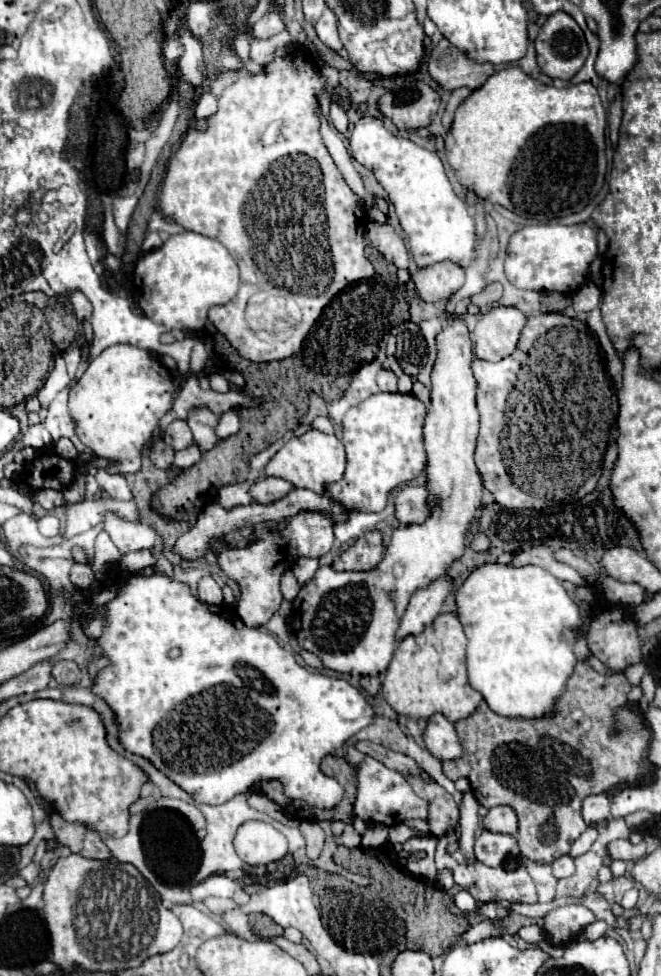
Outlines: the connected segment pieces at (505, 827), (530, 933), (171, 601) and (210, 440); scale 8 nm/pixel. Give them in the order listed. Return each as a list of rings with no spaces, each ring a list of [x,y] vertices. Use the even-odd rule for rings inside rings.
[[[493,807],[489,813],[483,817],[483,827],[493,833],[517,833],[517,815],[511,807]]]
[[[538,925],[522,927],[517,934],[526,942],[537,944],[542,937],[542,928]]]
[[[155,573],[151,577],[129,577],[127,585],[123,585],[121,593],[107,605],[107,617],[105,619],[107,619],[107,627],[105,627],[105,633],[99,639],[99,643],[105,649],[111,665],[99,671],[97,681],[93,683],[93,691],[99,697],[105,697],[109,707],[115,711],[117,723],[119,723],[119,737],[121,737],[121,743],[125,745],[127,751],[131,751],[135,755],[141,755],[141,757],[147,757],[171,781],[175,781],[181,789],[185,789],[189,795],[193,795],[195,803],[219,805],[219,803],[225,803],[239,793],[249,791],[249,787],[253,787],[261,781],[279,779],[283,783],[285,795],[291,797],[291,799],[301,799],[301,801],[307,801],[309,805],[321,807],[321,809],[331,809],[331,807],[339,805],[339,801],[343,797],[343,787],[337,779],[327,777],[325,773],[321,773],[319,765],[321,765],[325,755],[343,747],[343,743],[349,737],[353,737],[357,731],[361,731],[363,727],[367,727],[373,721],[375,711],[373,711],[371,703],[367,701],[367,697],[361,689],[353,687],[345,679],[328,675],[327,671],[311,669],[309,671],[309,668],[305,669],[303,665],[299,665],[295,661],[295,657],[287,649],[283,649],[277,643],[277,639],[271,633],[247,627],[233,611],[229,611],[225,607],[201,603],[199,599],[195,599],[191,595],[187,585],[177,583],[175,579],[169,579],[161,573]],[[173,647],[181,649],[179,659],[169,659],[167,657],[169,649],[173,649]]]
[[[199,407],[199,409],[189,411],[187,423],[189,423],[193,437],[195,437],[195,443],[201,447],[201,451],[211,449],[219,441],[215,437],[217,421],[219,421],[219,417],[213,411],[209,411],[207,407]]]

